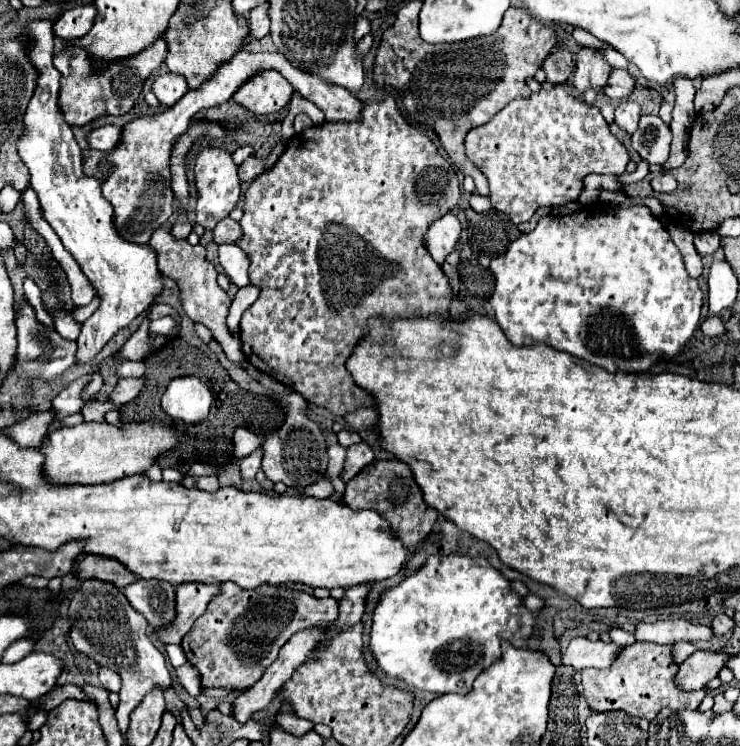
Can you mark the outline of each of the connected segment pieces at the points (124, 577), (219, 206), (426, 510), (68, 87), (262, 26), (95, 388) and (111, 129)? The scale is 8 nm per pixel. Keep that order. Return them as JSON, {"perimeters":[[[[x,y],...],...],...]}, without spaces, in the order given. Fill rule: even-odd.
{"perimeters":[[[[88,555],[84,559],[78,561],[78,579],[86,581],[86,579],[100,579],[104,583],[112,583],[120,589],[124,589],[126,585],[130,585],[132,581],[136,581],[136,575],[130,575],[126,571],[126,567],[122,567],[118,561],[112,559],[102,559],[98,555]]],[[[218,147],[200,149],[194,163],[194,177],[198,189],[198,205],[196,205],[196,223],[204,229],[212,231],[216,223],[234,209],[240,199],[240,179],[238,179],[238,165],[234,163],[232,155]]],[[[394,459],[394,461],[376,461],[368,465],[362,473],[358,473],[350,483],[346,483],[344,491],[344,503],[352,509],[374,509],[380,515],[384,515],[392,531],[406,543],[406,545],[418,545],[432,529],[432,525],[438,519],[438,511],[428,507],[422,499],[422,491],[416,485],[410,467],[406,463]],[[390,507],[390,513],[388,513]]],[[[156,39],[152,47],[142,51],[140,55],[134,55],[130,59],[122,59],[120,63],[112,63],[102,71],[96,71],[90,65],[90,59],[82,47],[72,47],[66,43],[60,55],[54,57],[54,67],[60,73],[60,93],[58,93],[58,107],[64,115],[64,121],[72,127],[88,125],[90,121],[104,117],[104,115],[124,115],[134,105],[138,95],[142,93],[144,81],[150,77],[154,69],[162,65],[166,57],[166,43],[164,39]]],[[[260,5],[258,9],[254,9],[250,13],[248,23],[250,23],[250,31],[246,35],[246,41],[250,41],[250,39],[258,41],[264,35],[268,35],[268,25],[270,25],[270,21],[268,21],[268,7],[266,5]]],[[[92,367],[94,369],[94,373],[92,373],[92,381],[90,381],[90,385],[84,389],[84,397],[88,397],[88,399],[92,399],[100,389],[102,389],[102,375],[96,371],[96,367]]],[[[106,125],[100,129],[94,129],[88,137],[88,147],[98,147],[100,151],[112,151],[122,141],[122,127]]]]}

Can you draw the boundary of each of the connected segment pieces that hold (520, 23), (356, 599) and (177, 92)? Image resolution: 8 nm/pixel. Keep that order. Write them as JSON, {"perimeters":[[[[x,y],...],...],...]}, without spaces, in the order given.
{"perimeters":[[[[410,1],[398,11],[396,23],[384,31],[376,51],[374,79],[386,77],[386,83],[400,93],[410,117],[416,123],[434,129],[452,163],[464,175],[474,179],[476,193],[488,195],[486,177],[470,161],[466,161],[464,137],[472,127],[488,123],[494,113],[516,97],[532,93],[526,79],[542,67],[546,55],[558,43],[556,31],[542,21],[532,19],[522,7],[510,7],[492,35],[462,43],[430,45],[418,35],[420,7],[420,1]]],[[[366,583],[344,589],[344,597],[340,599],[340,615],[338,615],[338,621],[334,623],[330,635],[338,633],[346,627],[352,627],[354,623],[360,621],[360,617],[364,615],[364,609],[366,609],[368,591],[370,591],[370,585],[366,585]]],[[[162,73],[154,77],[152,83],[152,93],[158,97],[158,101],[164,107],[172,107],[182,95],[186,95],[188,85],[184,75],[176,75],[176,73]]]]}

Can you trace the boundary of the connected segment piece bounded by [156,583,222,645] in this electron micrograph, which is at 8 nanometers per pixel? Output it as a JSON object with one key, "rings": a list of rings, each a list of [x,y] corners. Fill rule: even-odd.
{"rings":[[[182,583],[176,587],[176,621],[172,627],[158,631],[156,637],[162,643],[182,643],[182,637],[190,631],[192,623],[206,611],[208,603],[220,595],[220,585],[204,585],[204,583]]]}

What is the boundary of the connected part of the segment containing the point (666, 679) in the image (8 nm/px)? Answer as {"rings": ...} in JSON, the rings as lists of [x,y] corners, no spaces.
{"rings":[[[636,641],[620,651],[612,667],[582,671],[584,697],[592,711],[624,711],[648,721],[652,721],[664,707],[670,707],[672,711],[698,709],[706,691],[678,691],[678,687],[674,685],[676,671],[678,665],[672,659],[672,645]]]}

